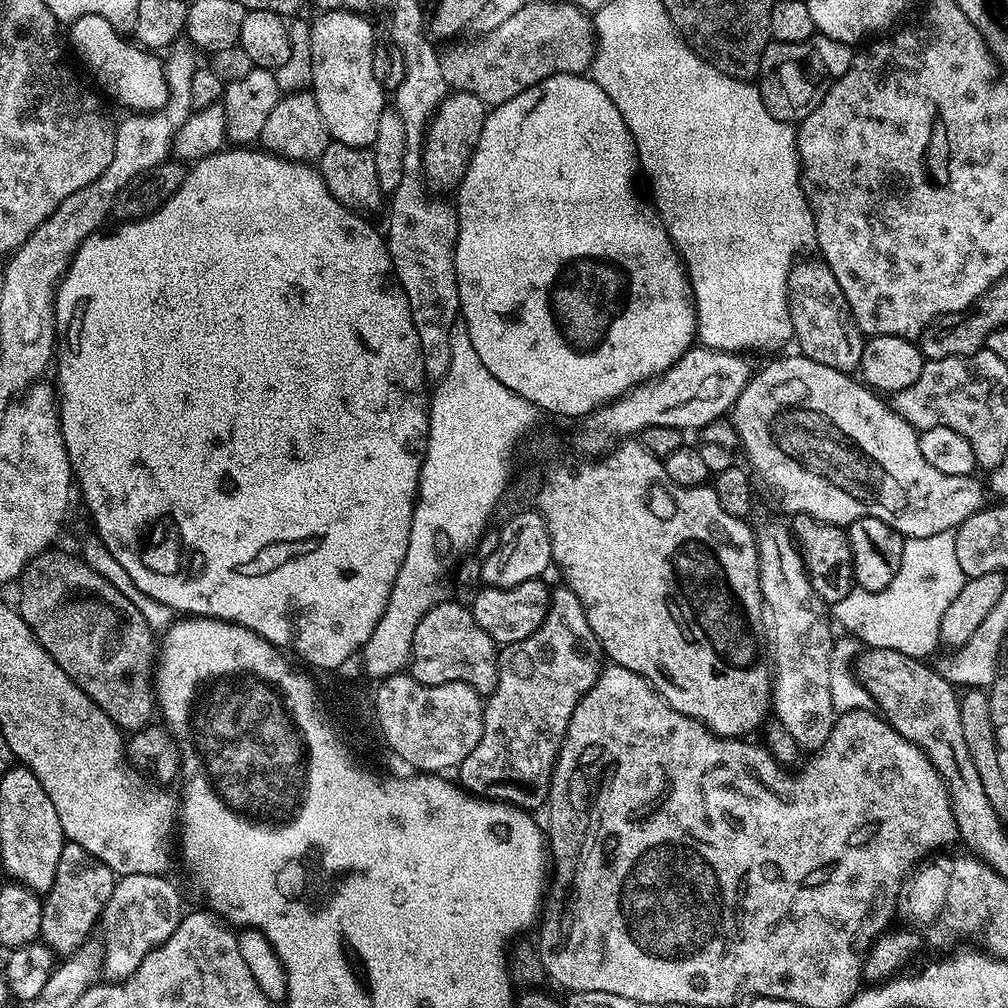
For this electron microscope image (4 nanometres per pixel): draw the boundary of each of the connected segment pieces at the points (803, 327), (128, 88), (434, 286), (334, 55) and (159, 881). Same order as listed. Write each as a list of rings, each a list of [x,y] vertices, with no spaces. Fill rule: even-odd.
[[[817,262],[808,264],[805,268],[797,267],[788,276],[788,313],[792,319],[795,343],[800,343],[799,351],[803,356],[839,372],[852,374],[859,369],[866,337],[856,325],[854,314],[842,294],[842,286],[838,286],[838,278],[834,278],[827,264]]]
[[[88,12],[71,21],[72,48],[76,56],[96,75],[96,80],[104,88],[116,95],[116,100],[124,108],[133,108],[136,114],[149,114],[163,107],[168,101],[168,74],[159,55],[137,46],[127,44],[113,21]]]
[[[409,183],[403,186],[390,196],[390,204],[392,202],[392,213],[388,216],[388,232],[386,231],[386,243],[388,253],[392,259],[392,271],[396,277],[396,283],[400,289],[404,291],[406,302],[410,306],[410,318],[414,322],[414,330],[418,334],[418,346],[422,354],[422,366],[424,367],[425,377],[429,381],[438,382],[442,378],[446,378],[446,370],[450,370],[450,326],[454,326],[454,322],[460,316],[460,295],[458,294],[458,282],[456,281],[456,239],[458,238],[458,218],[456,217],[456,209],[451,203],[448,204],[444,200],[439,200],[436,196],[431,196],[428,192],[423,192],[418,185]]]
[[[356,10],[338,12],[321,11],[317,20],[311,21],[312,53],[314,54],[314,74],[312,75],[312,96],[318,102],[318,110],[322,110],[322,122],[326,122],[326,130],[332,140],[342,142],[346,146],[371,149],[378,135],[378,122],[386,109],[384,88],[376,77],[376,32],[372,24]]]
[[[130,874],[117,879],[102,917],[102,928],[104,924],[106,930],[104,936],[102,935],[104,966],[107,975],[112,975],[109,977],[113,981],[119,982],[125,980],[130,974],[134,974],[142,958],[146,958],[146,954],[150,954],[152,948],[157,948],[159,944],[166,942],[166,938],[174,934],[174,930],[180,924],[180,919],[185,916],[186,907],[184,908],[183,902],[180,901],[180,892],[168,879],[167,875],[155,876],[154,874]]]

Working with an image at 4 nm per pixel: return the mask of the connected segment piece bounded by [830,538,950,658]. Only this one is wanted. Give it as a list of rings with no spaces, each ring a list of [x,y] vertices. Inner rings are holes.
[[[922,538],[905,539],[902,562],[898,566],[898,574],[894,574],[894,582],[890,582],[890,586],[881,592],[868,592],[865,588],[857,587],[846,594],[846,598],[831,605],[831,619],[837,625],[840,623],[849,637],[855,638],[861,645],[868,644],[869,649],[883,648],[907,656],[928,658],[940,644],[942,614],[946,614],[946,606],[950,606],[950,601],[948,592],[934,592],[934,578],[928,578],[928,574],[932,576],[934,572],[926,572],[922,586],[912,582],[912,564],[916,554],[926,554],[926,542],[922,542]],[[916,588],[920,588],[922,596],[918,596]]]

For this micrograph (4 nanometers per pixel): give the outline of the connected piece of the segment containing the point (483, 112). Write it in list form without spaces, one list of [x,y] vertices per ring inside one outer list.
[[[452,90],[445,96],[429,125],[427,138],[422,146],[424,168],[434,183],[441,184],[449,190],[459,185],[460,179],[466,174],[469,162],[472,161],[472,155],[478,146],[478,138],[482,134],[484,119],[488,114],[489,109],[481,100],[474,98],[474,94]]]

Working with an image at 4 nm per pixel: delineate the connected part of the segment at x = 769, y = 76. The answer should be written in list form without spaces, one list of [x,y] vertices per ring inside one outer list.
[[[819,34],[806,42],[769,43],[760,62],[758,77],[758,87],[766,110],[770,110],[776,120],[805,120],[820,105],[820,100],[832,89],[834,82],[838,82],[838,78],[850,70],[853,55],[849,45]]]

